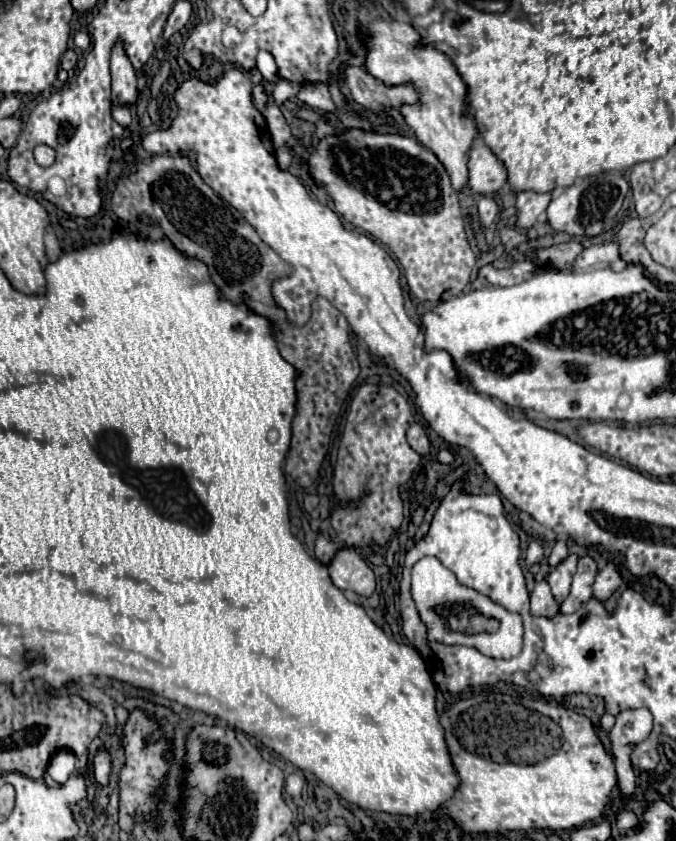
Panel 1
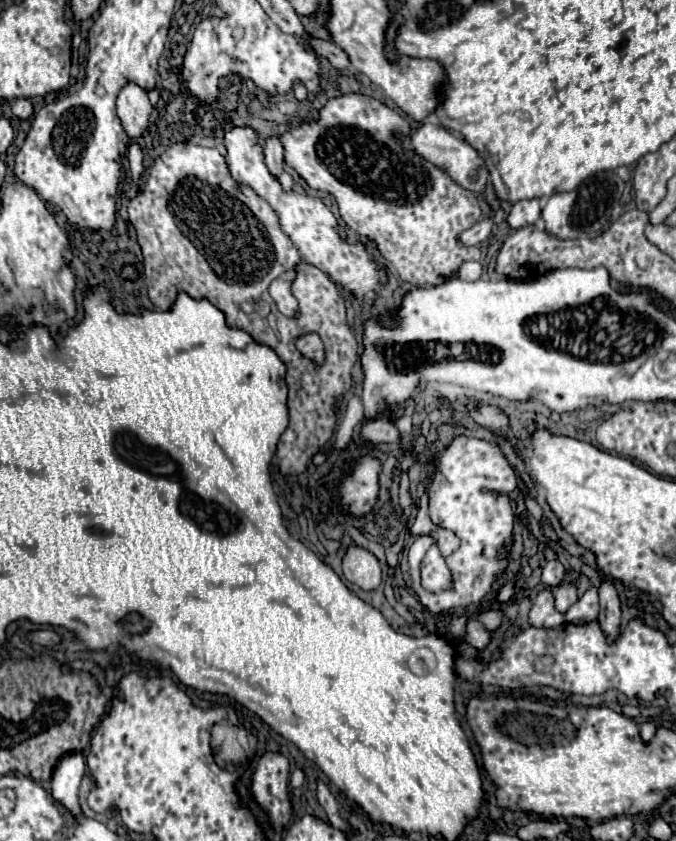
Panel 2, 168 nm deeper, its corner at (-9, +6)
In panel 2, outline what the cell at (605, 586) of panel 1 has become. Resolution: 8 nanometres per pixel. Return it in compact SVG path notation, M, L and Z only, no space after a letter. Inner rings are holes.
M608 581L600 585L600 615L598 615L598 623L600 623L608 643L612 643L618 637L618 631L620 631L620 599L618 599L616 589Z

